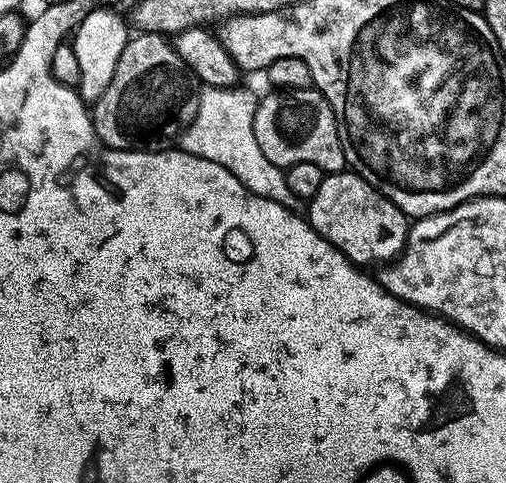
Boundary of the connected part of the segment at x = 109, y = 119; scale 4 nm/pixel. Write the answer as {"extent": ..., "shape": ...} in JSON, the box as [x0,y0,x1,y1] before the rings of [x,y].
{"extent":[93,33,200,151],"shape":[[[138,33],[127,38],[108,89],[93,100],[98,140],[113,151],[161,151],[179,138],[196,117],[200,84],[165,35]]]}

